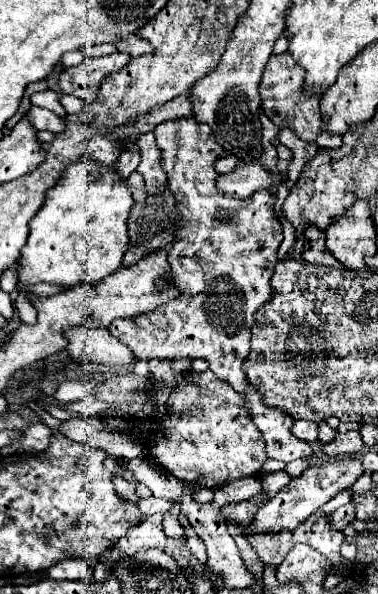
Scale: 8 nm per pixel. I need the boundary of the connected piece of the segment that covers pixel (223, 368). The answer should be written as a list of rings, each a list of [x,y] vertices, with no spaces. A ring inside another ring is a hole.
[[[176,118],[158,124],[154,134],[158,148],[162,150],[170,190],[182,216],[182,228],[168,254],[172,266],[168,282],[178,286],[180,296],[150,314],[132,320],[114,320],[108,330],[122,340],[138,360],[206,360],[220,380],[226,380],[240,396],[244,396],[246,410],[266,440],[268,456],[280,456],[280,460],[306,458],[312,454],[312,446],[292,434],[292,416],[282,408],[264,404],[264,394],[246,378],[242,368],[250,354],[250,328],[254,316],[258,308],[268,304],[274,296],[270,278],[282,242],[282,226],[272,212],[274,198],[268,190],[258,190],[252,198],[232,200],[216,190],[218,172],[214,160],[222,156],[222,148],[212,140],[206,124],[196,122],[194,118]],[[218,208],[230,210],[230,222],[216,220]]]

